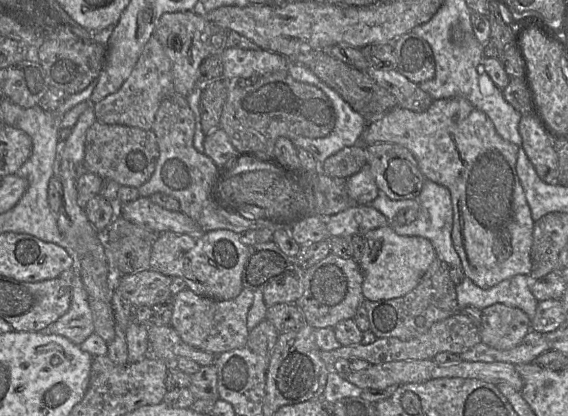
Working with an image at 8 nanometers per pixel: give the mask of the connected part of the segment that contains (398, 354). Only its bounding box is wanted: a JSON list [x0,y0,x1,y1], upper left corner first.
[320,311,481,368]

